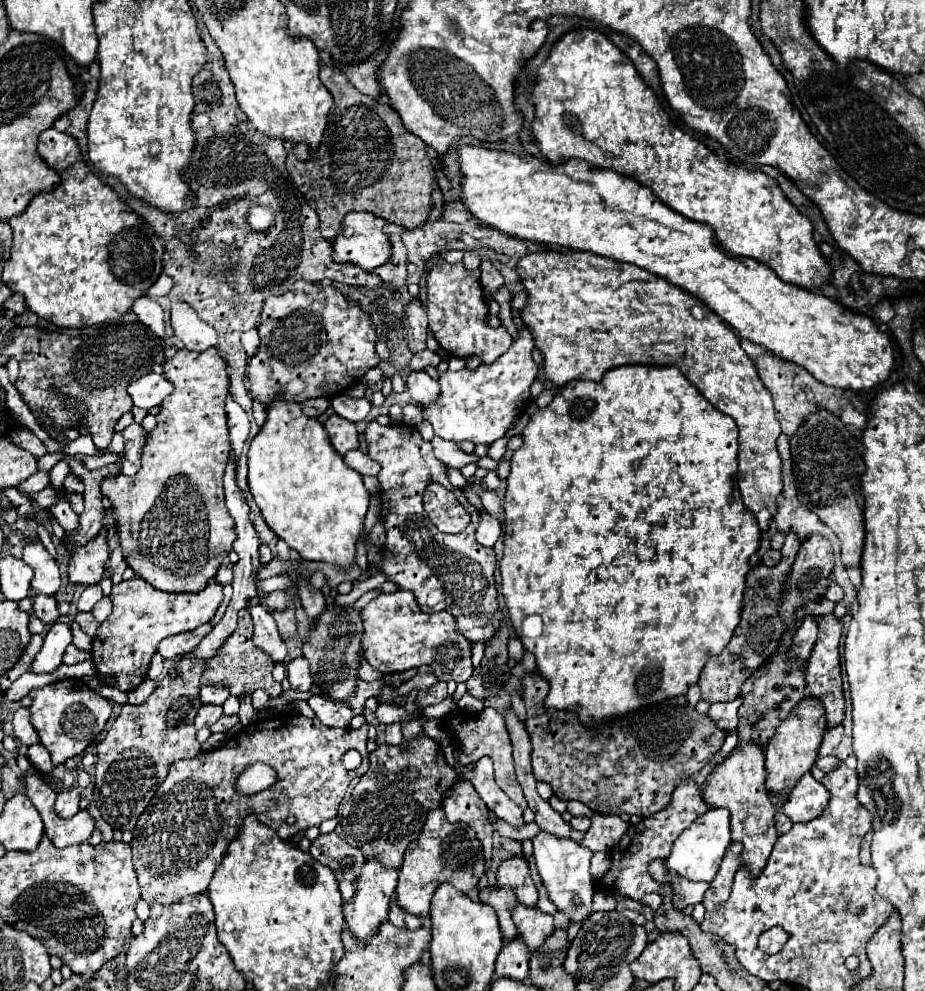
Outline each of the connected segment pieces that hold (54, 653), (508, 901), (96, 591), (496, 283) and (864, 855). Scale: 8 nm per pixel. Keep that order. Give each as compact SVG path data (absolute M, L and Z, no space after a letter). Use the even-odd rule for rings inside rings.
M56 622L52 624L50 632L44 638L44 646L42 650L36 654L30 672L36 674L48 674L54 672L60 664L62 664L62 654L66 650L66 646L72 642L72 630L68 624Z
M486 886L486 888L480 888L480 900L484 904L490 904L496 914L498 914L498 920L500 920L500 930L502 930L502 936L504 936L504 942L510 942L518 932L516 932L516 926L512 922L512 910L516 904L516 894L514 890L510 888L496 888L496 886Z
M100 584L88 586L88 588L82 592L80 600L78 600L78 612L90 612L100 598L102 598L102 588L100 588Z
M488 260L482 262L480 270L482 270L482 286L484 286L484 290L486 290L490 296L494 296L494 294L498 292L498 288L504 286L502 274L500 274L500 272L492 266L492 262L488 262Z
M868 832L866 836L864 836L864 840L862 840L860 847L860 862L865 866L871 865L871 854L870 854L870 845L872 842L872 832Z

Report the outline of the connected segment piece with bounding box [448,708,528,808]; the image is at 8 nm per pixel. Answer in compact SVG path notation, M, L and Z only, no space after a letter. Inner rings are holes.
M484 708L480 714L476 716L450 716L448 718L448 726L452 730L452 734L456 736L456 740L460 740L460 744L464 746L462 754L460 754L460 764L474 764L478 762L482 756L492 758L494 762L494 772L496 772L496 782L498 786L508 794L508 798L512 798L520 808L526 808L526 798L522 794L522 788L516 780L514 774L514 762L512 762L512 744L504 726L504 716L494 710L494 708Z

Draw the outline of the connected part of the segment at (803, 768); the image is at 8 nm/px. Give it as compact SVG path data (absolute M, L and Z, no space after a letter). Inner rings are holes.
M804 696L802 702L790 712L790 716L782 720L782 724L778 726L778 730L774 732L774 736L766 746L766 770L768 770L766 786L772 794L780 796L790 794L790 790L796 786L802 774L810 772L812 764L818 758L818 748L824 732L826 732L826 716L822 702L814 696Z

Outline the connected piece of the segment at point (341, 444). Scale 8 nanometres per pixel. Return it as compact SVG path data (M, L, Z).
M334 414L334 416L330 416L326 420L324 428L326 428L328 436L330 436L332 446L336 448L336 452L340 456L344 456L346 452L358 448L358 432L356 432L354 422L350 422L350 420Z

